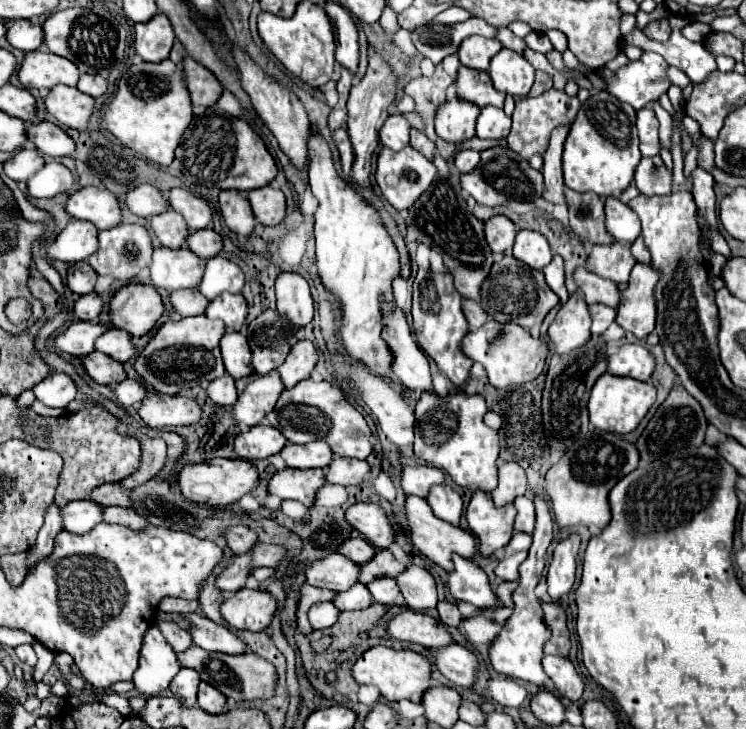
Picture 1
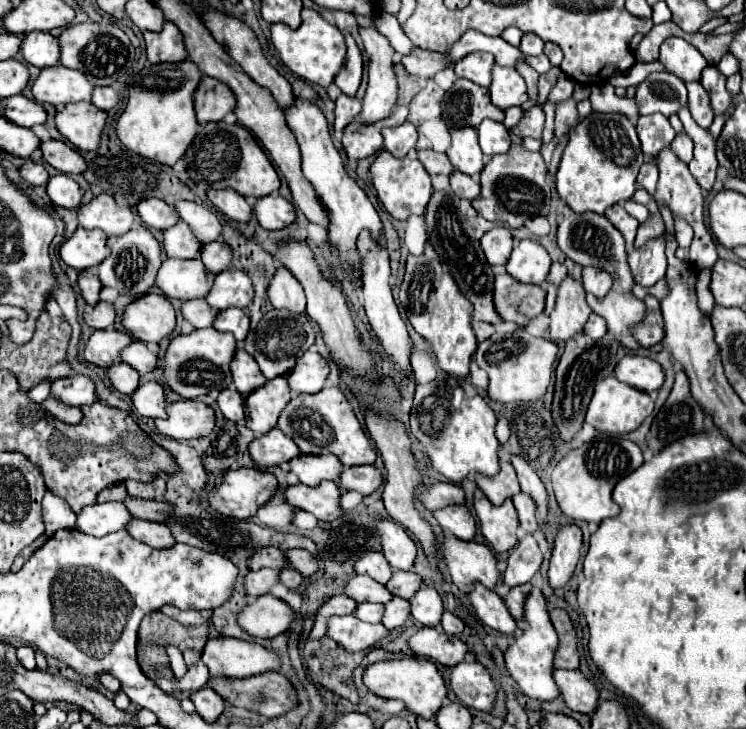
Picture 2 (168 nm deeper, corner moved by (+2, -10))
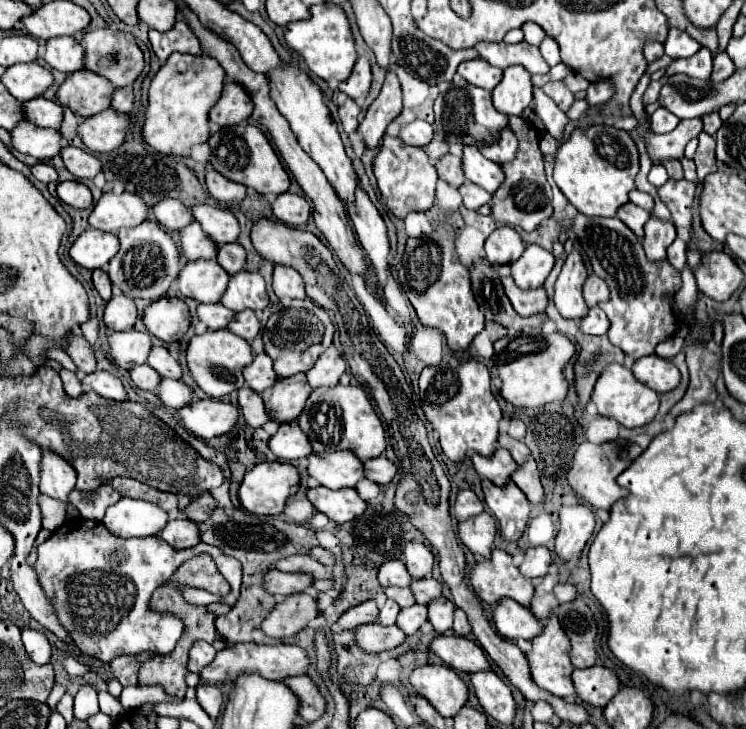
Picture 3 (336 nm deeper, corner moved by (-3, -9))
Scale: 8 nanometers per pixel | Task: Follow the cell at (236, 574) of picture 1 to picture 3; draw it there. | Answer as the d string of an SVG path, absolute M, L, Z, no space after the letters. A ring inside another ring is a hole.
M271 569L263 577L263 589L275 597L285 597L291 593L307 591L311 587L311 581L313 579L303 573L283 573L283 571Z

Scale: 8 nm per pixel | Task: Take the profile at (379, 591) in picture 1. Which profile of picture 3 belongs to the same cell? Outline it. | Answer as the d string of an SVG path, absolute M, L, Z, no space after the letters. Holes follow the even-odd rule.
M411 605L399 611L397 617L397 627L405 633L405 635L413 635L421 623L427 621L427 607L425 605Z

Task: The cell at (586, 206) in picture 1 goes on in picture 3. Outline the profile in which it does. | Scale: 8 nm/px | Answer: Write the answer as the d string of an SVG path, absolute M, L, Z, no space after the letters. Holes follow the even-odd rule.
M583 215L583 219L573 219L571 231L577 235L577 239L581 239L581 247L585 249L595 275L605 279L611 289L609 303L601 305L611 321L607 333L609 341L613 341L613 345L621 347L633 359L653 355L657 343L669 339L677 327L665 295L681 287L679 271L675 271L667 261L661 261L661 265L649 263L641 249L641 241L617 217L605 219ZM659 271L665 271L665 281L661 279Z

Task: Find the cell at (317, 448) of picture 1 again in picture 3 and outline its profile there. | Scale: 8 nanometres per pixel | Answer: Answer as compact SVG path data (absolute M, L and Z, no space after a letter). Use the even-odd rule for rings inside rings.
M335 451L335 453L313 453L309 455L309 475L317 479L323 487L341 489L355 487L363 479L361 461L353 451Z

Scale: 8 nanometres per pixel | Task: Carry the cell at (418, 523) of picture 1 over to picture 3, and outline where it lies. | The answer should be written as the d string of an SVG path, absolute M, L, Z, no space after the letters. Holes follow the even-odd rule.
M493 549L491 557L481 557L469 571L469 585L489 605L495 605L503 597L511 597L523 607L529 607L533 597L533 583L521 577L513 559L503 549Z

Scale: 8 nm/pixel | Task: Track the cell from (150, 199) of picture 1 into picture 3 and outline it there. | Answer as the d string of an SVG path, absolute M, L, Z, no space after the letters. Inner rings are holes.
M161 199L157 205L153 205L153 213L155 219L169 231L179 231L193 221L191 209L177 199Z

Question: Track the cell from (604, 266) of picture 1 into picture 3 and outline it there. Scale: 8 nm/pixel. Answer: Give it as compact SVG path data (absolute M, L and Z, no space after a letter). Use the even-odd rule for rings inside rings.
M589 275L585 285L583 285L583 297L585 297L585 303L589 307L599 305L599 303L609 299L609 287L607 287L607 283L601 277Z

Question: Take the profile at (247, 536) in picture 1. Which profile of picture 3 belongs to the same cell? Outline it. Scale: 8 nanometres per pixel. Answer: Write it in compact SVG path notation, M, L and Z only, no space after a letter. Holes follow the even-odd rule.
M291 555L285 559L279 559L275 565L275 569L279 571L295 571L295 573L307 573L315 579L331 579L331 569L317 563L315 559L311 559L309 555Z

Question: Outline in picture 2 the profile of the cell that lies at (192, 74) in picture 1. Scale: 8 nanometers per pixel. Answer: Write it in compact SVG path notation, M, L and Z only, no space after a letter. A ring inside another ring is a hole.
M204 78L204 82L198 86L196 92L196 114L198 122L220 122L228 112L236 108L236 96L224 82L216 78Z

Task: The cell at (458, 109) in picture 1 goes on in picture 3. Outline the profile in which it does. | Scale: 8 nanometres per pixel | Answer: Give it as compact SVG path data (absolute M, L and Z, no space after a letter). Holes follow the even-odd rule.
M475 145L463 147L463 171L471 183L483 187L489 193L495 193L495 189L503 181L501 165L483 157L479 147L475 147Z

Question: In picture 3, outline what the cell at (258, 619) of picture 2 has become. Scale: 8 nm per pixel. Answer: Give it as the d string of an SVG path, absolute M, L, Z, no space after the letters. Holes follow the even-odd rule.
M293 593L279 601L269 615L263 619L261 629L269 637L293 637L299 633L311 619L317 617L315 599L307 593Z

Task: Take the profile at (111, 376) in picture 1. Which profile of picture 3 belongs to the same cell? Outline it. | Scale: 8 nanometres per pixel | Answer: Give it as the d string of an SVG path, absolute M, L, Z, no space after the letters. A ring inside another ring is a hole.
M137 365L129 371L129 375L131 375L131 381L135 383L135 387L143 389L143 391L155 391L161 381L161 375L155 369L151 369L149 365Z

